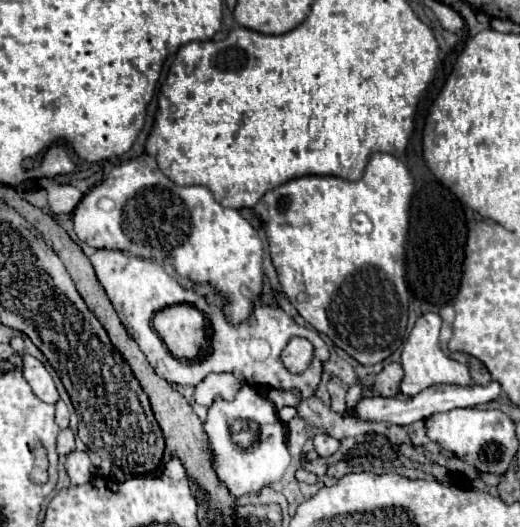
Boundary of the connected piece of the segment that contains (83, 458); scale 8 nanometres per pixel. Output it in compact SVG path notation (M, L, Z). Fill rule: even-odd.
M73 450L65 458L65 470L71 478L71 484L85 484L85 482L91 480L91 476L95 472L95 466L91 464L87 452Z

